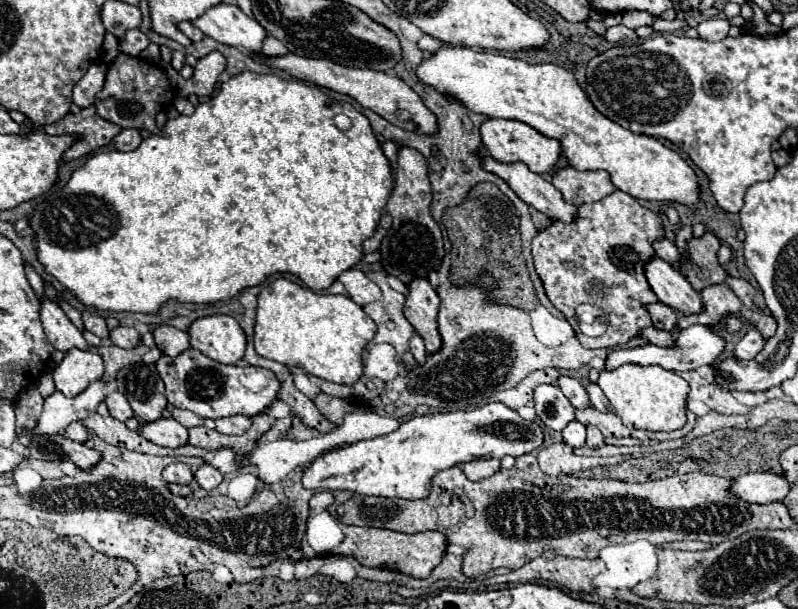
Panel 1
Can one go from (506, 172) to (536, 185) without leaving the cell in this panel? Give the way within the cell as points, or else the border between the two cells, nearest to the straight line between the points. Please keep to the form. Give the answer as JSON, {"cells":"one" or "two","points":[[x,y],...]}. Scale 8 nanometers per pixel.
{"cells":"one","points":[[513,172]]}

